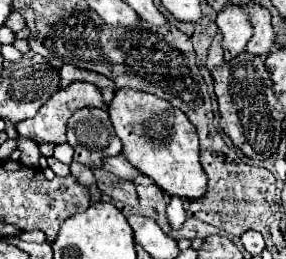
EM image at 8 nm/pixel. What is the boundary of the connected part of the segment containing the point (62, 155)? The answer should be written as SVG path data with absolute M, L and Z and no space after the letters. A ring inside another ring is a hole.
M68 143L57 145L54 148L53 156L64 164L70 165L73 161L73 155L74 149Z

